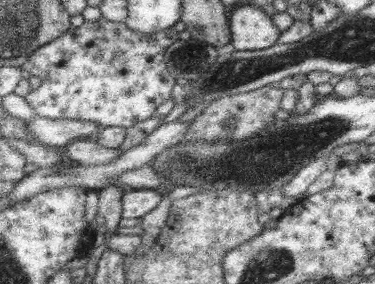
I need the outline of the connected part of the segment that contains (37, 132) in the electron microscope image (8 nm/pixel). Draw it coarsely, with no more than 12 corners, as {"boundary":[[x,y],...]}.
{"boundary":[[38,116],[30,132],[48,146],[94,137],[103,124]]}

